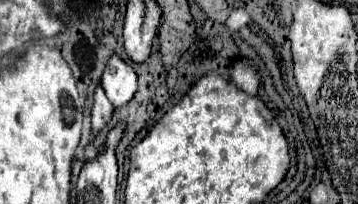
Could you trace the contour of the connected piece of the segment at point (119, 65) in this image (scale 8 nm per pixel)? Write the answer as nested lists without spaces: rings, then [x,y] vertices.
[[[116,53],[110,57],[106,71],[102,75],[102,87],[106,91],[106,97],[114,107],[120,107],[132,99],[136,93],[136,71],[130,63],[126,63]]]

